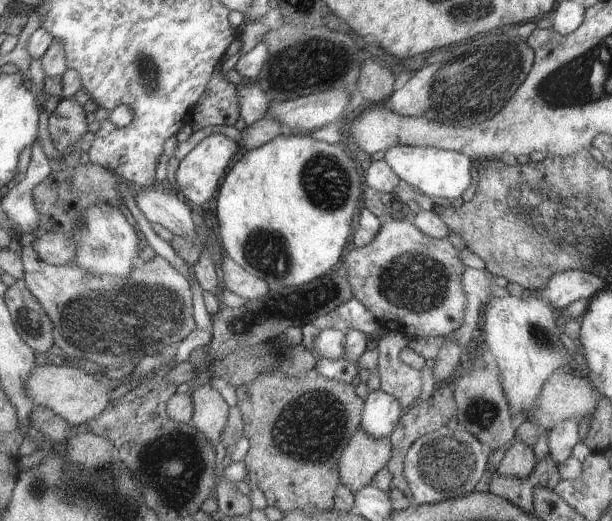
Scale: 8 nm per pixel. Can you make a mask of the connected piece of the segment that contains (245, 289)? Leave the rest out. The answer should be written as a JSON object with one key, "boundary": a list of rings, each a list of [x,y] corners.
{"boundary":[[[222,256],[220,258],[222,262],[222,270],[224,270],[224,276],[226,276],[226,288],[234,294],[238,294],[240,298],[244,300],[262,300],[264,296],[270,294],[272,286],[258,278],[258,276],[252,276],[246,268],[242,268],[234,258],[228,258],[228,256]]]}

